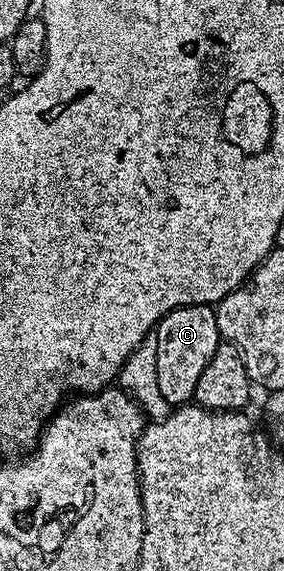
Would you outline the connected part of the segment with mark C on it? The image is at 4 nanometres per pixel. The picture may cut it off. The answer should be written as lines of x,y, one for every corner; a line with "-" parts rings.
212,305
180,306
161,317
155,331
158,336
159,389
170,407
176,408
192,399
195,384
199,384
199,376
203,376
203,368
207,368
223,340
216,326
215,309

